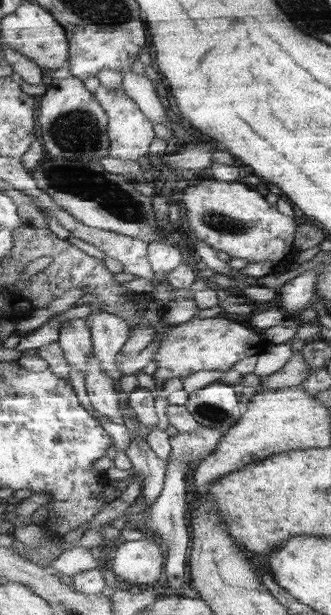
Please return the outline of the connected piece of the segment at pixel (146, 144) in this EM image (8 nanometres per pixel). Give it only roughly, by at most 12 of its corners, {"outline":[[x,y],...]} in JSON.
{"outline":[[123,85],[95,96],[108,112],[110,154],[140,160],[154,123]]}

